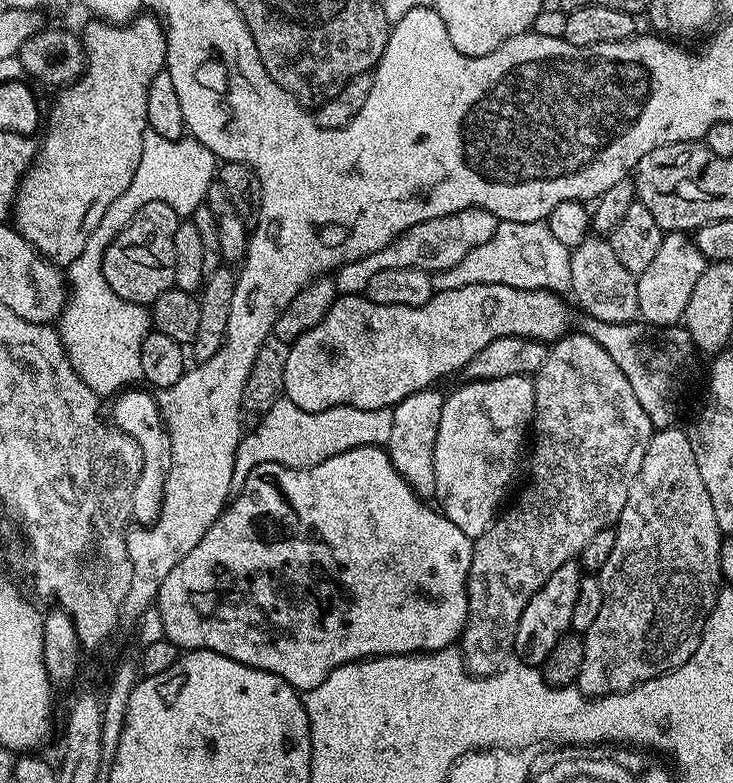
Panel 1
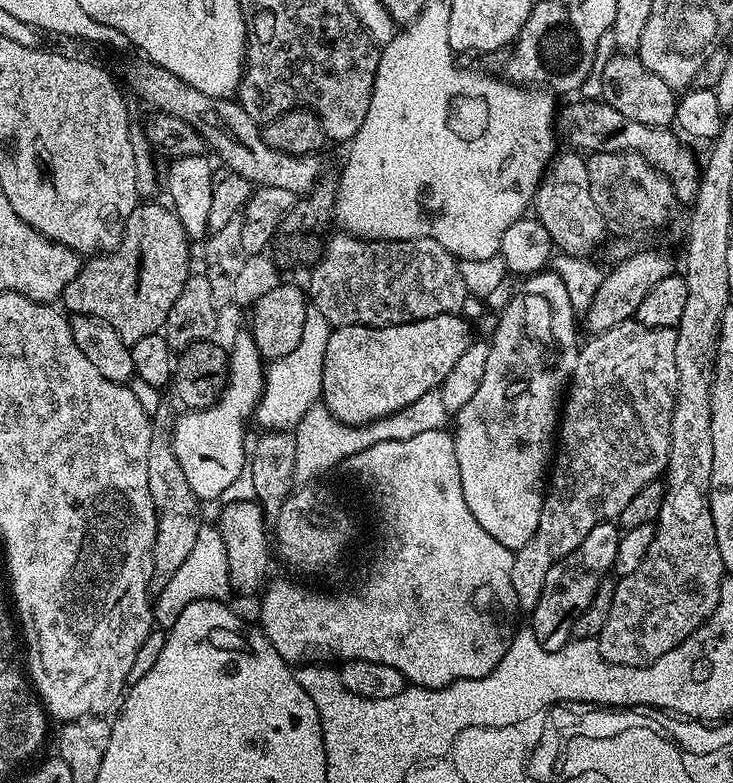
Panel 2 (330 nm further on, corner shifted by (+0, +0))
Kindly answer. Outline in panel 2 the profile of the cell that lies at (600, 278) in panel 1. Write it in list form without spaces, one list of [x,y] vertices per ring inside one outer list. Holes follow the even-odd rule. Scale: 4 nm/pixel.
[[[568,150],[565,156],[560,154],[553,159],[536,187],[534,216],[542,222],[542,226],[546,226],[553,245],[565,256],[588,258],[600,243],[605,243],[604,219],[602,214],[598,214],[598,206],[594,206],[594,197],[590,194],[588,161],[583,155],[580,157],[575,151]]]

